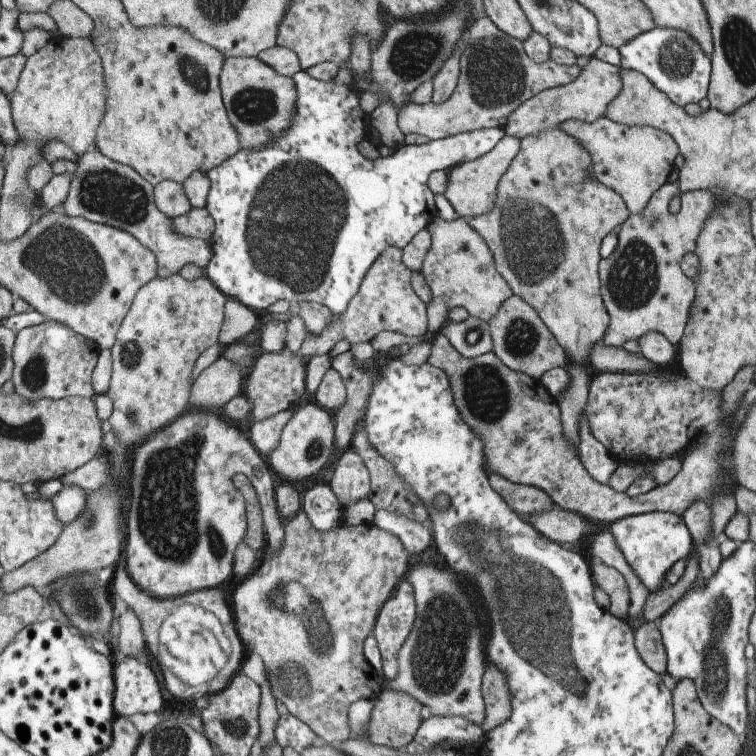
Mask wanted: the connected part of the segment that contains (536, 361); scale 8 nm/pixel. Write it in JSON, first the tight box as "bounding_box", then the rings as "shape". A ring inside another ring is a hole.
{"bounding_box":[489,295,569,379],"shape":[[[512,295],[500,307],[498,314],[489,322],[493,351],[512,370],[539,379],[553,368],[567,368],[569,358],[563,346],[542,322],[540,315],[518,295]]]}

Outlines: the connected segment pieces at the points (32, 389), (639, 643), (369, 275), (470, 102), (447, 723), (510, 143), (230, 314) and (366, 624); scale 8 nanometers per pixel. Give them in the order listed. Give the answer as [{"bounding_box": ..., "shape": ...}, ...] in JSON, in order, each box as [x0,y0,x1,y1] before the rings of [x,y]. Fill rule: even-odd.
[{"bounding_box":[11,320,99,401],"shape":[[[46,320],[17,332],[11,352],[15,392],[26,401],[63,399],[80,396],[94,399],[92,375],[99,357],[99,346],[65,324]]]},{"bounding_box":[634,622,667,675],"shape":[[[658,622],[644,623],[634,633],[635,647],[646,666],[659,675],[665,674],[667,672],[667,652],[662,642]]]},{"bounding_box":[300,245,428,358],"shape":[[[394,245],[387,246],[368,272],[363,276],[359,289],[348,301],[345,313],[331,314],[331,321],[320,334],[308,332],[301,344],[300,353],[304,358],[332,354],[340,341],[349,342],[350,346],[370,341],[384,330],[400,332],[406,336],[428,336],[427,306],[418,298],[411,285],[411,271],[403,261],[403,249]]]},{"bounding_box":[398,14,581,141],"shape":[[[486,14],[478,16],[466,31],[459,68],[456,88],[446,102],[398,107],[398,125],[405,135],[423,134],[433,141],[475,131],[478,127],[503,129],[508,117],[522,103],[543,90],[576,80],[581,71],[578,65],[559,65],[551,58],[543,63],[534,62],[526,54],[523,41],[500,30]]]},{"bounding_box":[406,715,485,755],"shape":[[[432,715],[422,720],[412,742],[406,745],[406,750],[413,755],[423,755],[443,743],[449,743],[458,751],[464,744],[483,742],[485,733],[480,725],[464,717]]]},{"bounding_box":[444,134,520,220],"shape":[[[505,134],[504,138],[501,138],[500,142],[488,154],[470,162],[463,162],[448,170],[449,179],[444,196],[461,217],[469,220],[472,217],[486,214],[494,208],[500,179],[518,154],[520,145],[519,138]]]},{"bounding_box":[217,297,260,348],"shape":[[[228,297],[217,342],[226,348],[242,341],[247,334],[253,332],[254,328],[258,328],[260,319],[260,315],[250,310],[245,304]]]},{"bounding_box":[233,510,412,747],"shape":[[[300,510],[298,514],[292,519],[283,522],[282,525],[285,541],[281,550],[277,551],[272,557],[267,558],[261,568],[257,568],[236,588],[233,599],[238,634],[242,638],[242,642],[244,642],[247,651],[256,651],[262,657],[266,674],[270,678],[272,694],[275,698],[280,698],[291,715],[305,722],[317,736],[320,736],[322,740],[326,740],[328,745],[339,747],[344,741],[350,738],[348,729],[349,706],[357,700],[375,700],[382,692],[379,671],[365,657],[363,651],[364,641],[372,634],[373,626],[383,604],[390,598],[402,580],[405,580],[407,571],[409,570],[408,560],[412,557],[395,534],[370,523],[360,526],[346,526],[342,522],[336,528],[321,533],[310,524],[306,513]]]}]

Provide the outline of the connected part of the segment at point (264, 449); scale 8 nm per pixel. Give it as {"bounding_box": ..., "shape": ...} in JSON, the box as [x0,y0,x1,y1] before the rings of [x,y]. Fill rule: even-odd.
{"bounding_box":[248,410,292,457],"shape":[[[292,410],[282,411],[261,421],[256,421],[249,428],[248,437],[255,449],[262,456],[269,457],[278,448],[284,425],[290,420]]]}

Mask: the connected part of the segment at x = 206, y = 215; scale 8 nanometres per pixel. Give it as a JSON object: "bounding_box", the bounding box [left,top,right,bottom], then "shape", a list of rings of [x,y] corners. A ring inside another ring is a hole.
{"bounding_box":[173,207,215,241],"shape":[[[192,207],[190,212],[173,219],[173,227],[185,237],[210,241],[215,223],[206,207]]]}

